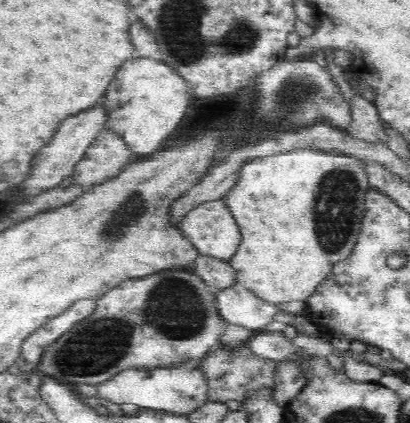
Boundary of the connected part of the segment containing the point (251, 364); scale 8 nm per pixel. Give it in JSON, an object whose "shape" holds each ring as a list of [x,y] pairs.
{"shape":[[[244,347],[238,352],[239,356],[214,348],[203,359],[201,359],[201,369],[205,372],[209,382],[208,400],[225,402],[228,400],[241,401],[253,388],[259,386],[275,387],[273,377],[277,368],[277,361],[267,361],[266,359],[257,359],[249,347]]]}

